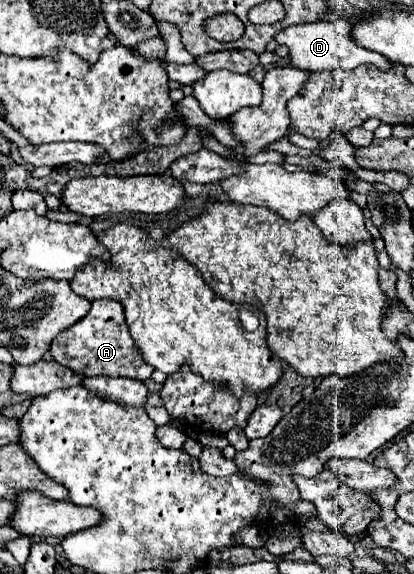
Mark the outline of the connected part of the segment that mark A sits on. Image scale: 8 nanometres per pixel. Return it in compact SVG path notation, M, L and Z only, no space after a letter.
M106 298L94 300L90 312L84 318L60 332L52 340L50 354L56 362L82 376L124 376L146 382L154 372L154 368L142 360L138 346L130 336L122 304Z

